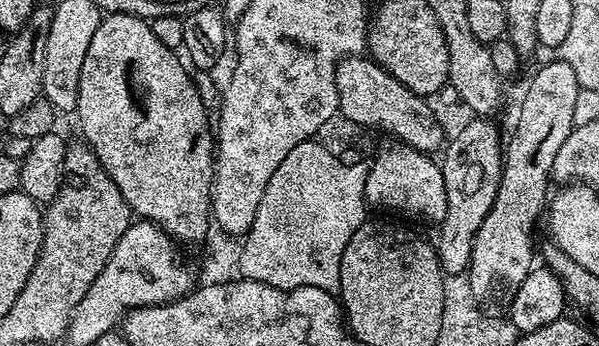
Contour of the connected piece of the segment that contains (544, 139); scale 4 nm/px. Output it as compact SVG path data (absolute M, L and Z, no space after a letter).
M548 62L535 70L521 98L521 111L513 126L513 135L510 138L508 135L503 150L501 183L495 204L491 204L491 212L487 212L487 220L483 220L475 236L467 271L479 309L493 320L500 319L508 311L523 280L527 280L535 268L533 229L546 213L555 155L573 130L575 96L579 96L582 89L574 69L565 62Z

